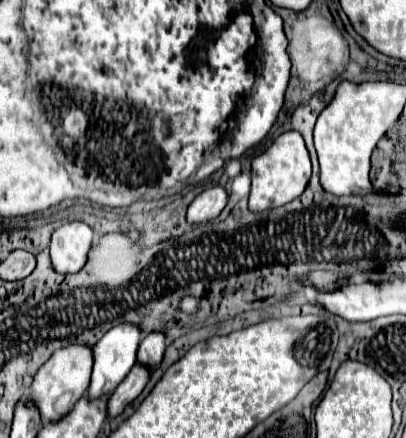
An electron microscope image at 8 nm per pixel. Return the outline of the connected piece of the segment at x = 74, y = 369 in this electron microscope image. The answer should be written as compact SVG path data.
M70 344L66 348L56 350L50 360L36 372L36 378L28 390L28 400L36 402L40 406L40 414L44 422L62 418L74 402L86 394L90 384L90 372L92 372L92 348L86 344Z

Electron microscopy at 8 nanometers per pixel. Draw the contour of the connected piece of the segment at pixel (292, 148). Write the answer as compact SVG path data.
M290 130L280 134L272 146L252 160L252 192L250 192L250 210L276 208L292 202L292 198L304 192L304 184L310 178L310 154L306 150L304 138L300 132Z

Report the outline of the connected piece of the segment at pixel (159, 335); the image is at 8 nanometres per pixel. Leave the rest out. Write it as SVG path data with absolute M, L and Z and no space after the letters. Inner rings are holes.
M152 332L148 334L140 346L138 346L138 360L144 362L146 366L158 366L162 362L166 348L166 334L164 332Z

